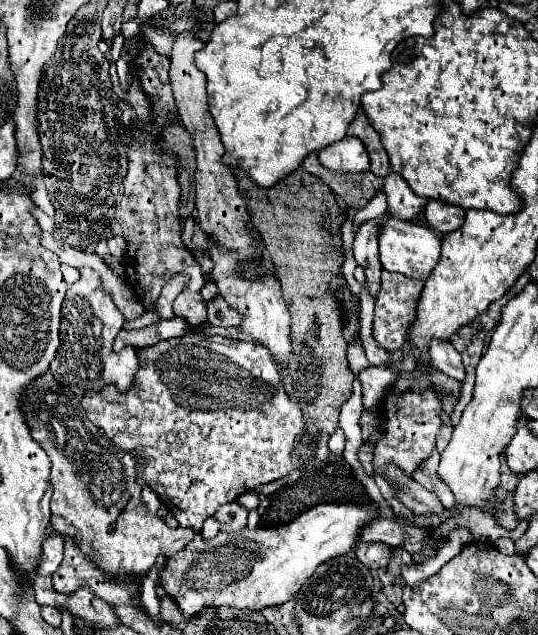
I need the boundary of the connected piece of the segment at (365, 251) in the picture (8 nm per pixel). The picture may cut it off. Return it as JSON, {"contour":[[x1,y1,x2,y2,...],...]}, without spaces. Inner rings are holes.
{"contour":[[373,219,369,223,363,223,357,231,355,243,353,243,353,255,357,265,361,265,365,269,365,285,371,293,373,299,377,299,379,295,379,287,381,287,381,263,379,263,379,253,377,253,377,237,379,237,379,219]]}

